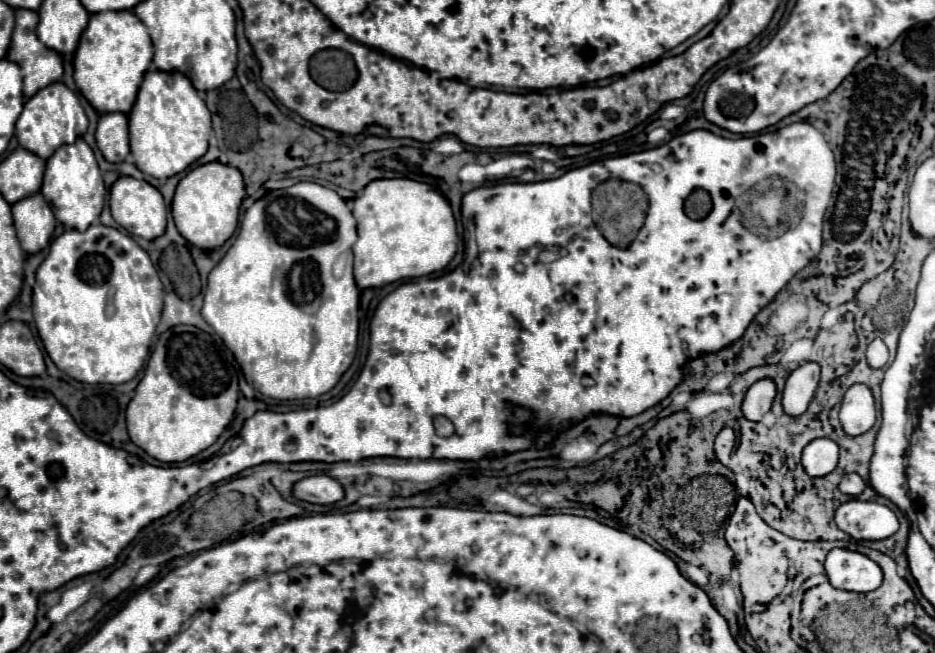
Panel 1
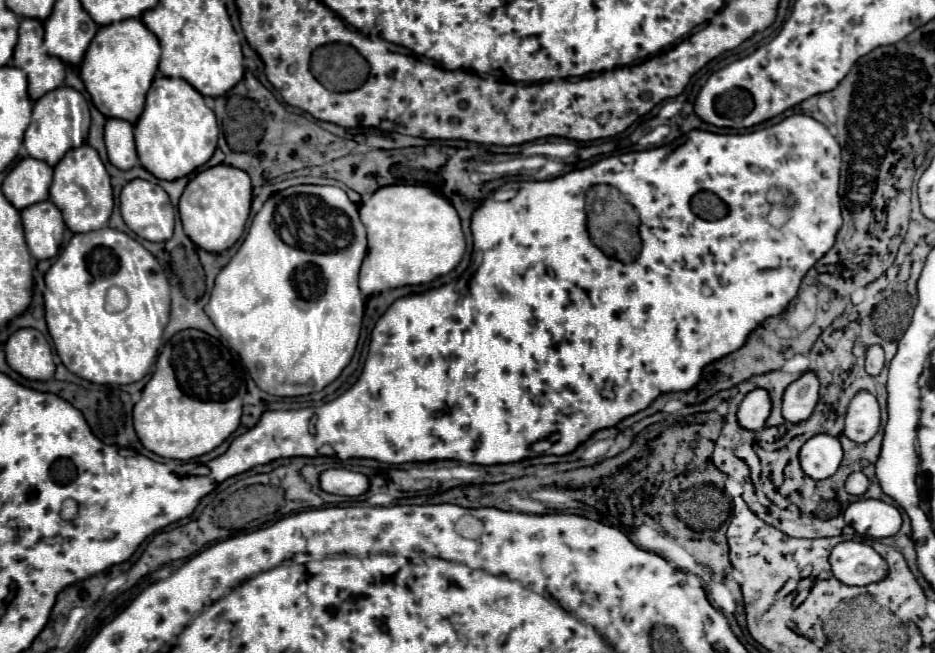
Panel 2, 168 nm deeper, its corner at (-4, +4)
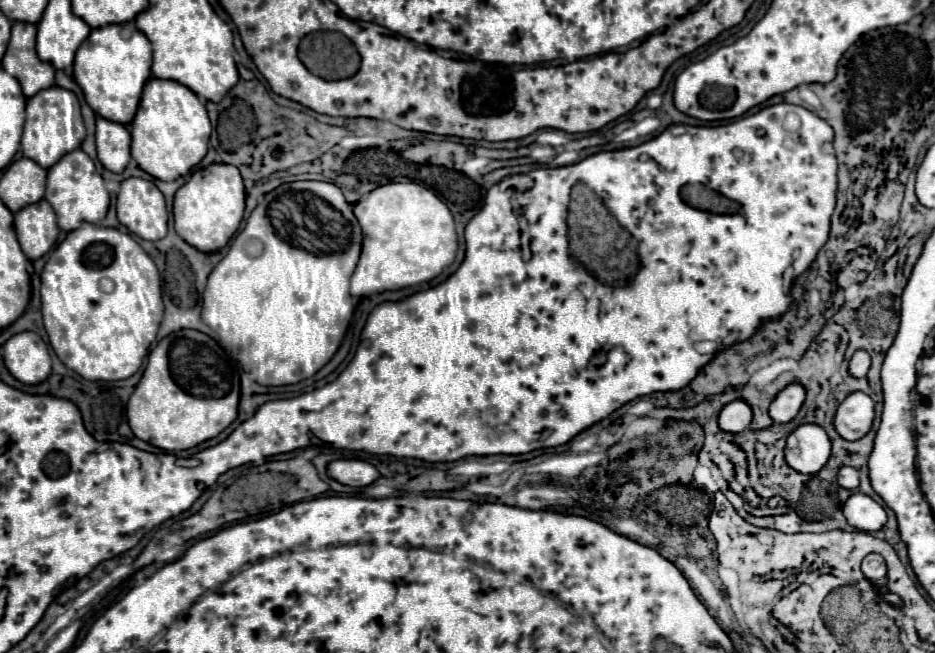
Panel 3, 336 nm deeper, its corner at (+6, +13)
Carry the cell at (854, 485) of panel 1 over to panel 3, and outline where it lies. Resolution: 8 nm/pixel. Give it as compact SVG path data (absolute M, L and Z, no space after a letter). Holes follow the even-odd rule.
M843 466L839 470L837 482L839 482L839 486L843 486L847 490L855 490L859 486L859 472L855 468L851 468L851 466Z

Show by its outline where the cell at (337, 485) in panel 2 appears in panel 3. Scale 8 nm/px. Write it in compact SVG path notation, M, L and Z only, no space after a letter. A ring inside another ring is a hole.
M333 460L327 474L347 486L369 486L379 476L377 468L363 460Z

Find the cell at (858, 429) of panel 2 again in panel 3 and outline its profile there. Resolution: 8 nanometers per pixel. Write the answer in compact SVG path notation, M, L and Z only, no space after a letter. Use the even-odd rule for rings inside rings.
M851 392L837 408L835 430L845 440L859 440L869 432L873 418L873 400L865 392Z

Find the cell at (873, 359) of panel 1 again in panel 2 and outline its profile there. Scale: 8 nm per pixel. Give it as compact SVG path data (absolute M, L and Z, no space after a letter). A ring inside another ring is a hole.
M873 345L867 349L867 359L865 359L865 371L869 375L879 375L883 369L883 361L885 361L885 353L879 345Z

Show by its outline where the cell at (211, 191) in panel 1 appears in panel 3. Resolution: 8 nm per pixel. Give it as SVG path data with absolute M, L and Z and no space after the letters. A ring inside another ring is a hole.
M209 164L191 174L173 200L173 216L177 234L201 252L221 250L237 232L245 212L245 186L241 174L229 164Z

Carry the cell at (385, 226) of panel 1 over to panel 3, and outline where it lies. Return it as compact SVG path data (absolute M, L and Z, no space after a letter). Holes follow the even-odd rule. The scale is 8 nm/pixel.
M417 182L377 186L365 200L353 204L353 212L363 228L361 258L351 276L353 296L427 282L455 260L457 234L451 210L435 192Z

